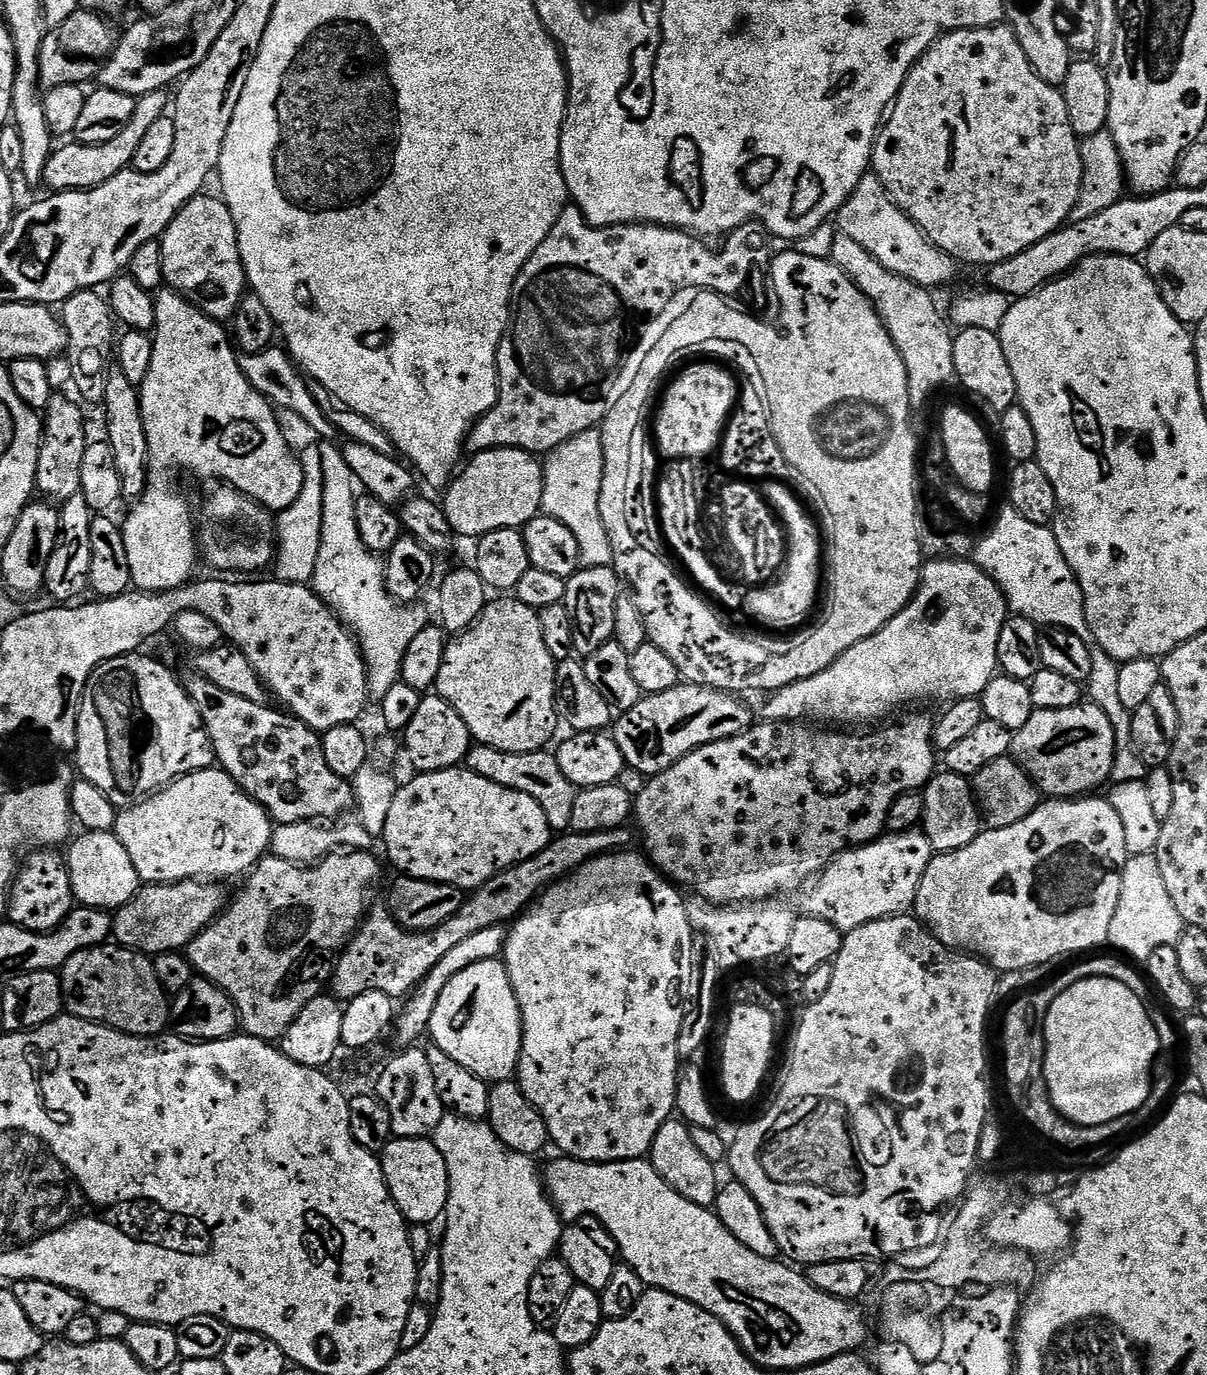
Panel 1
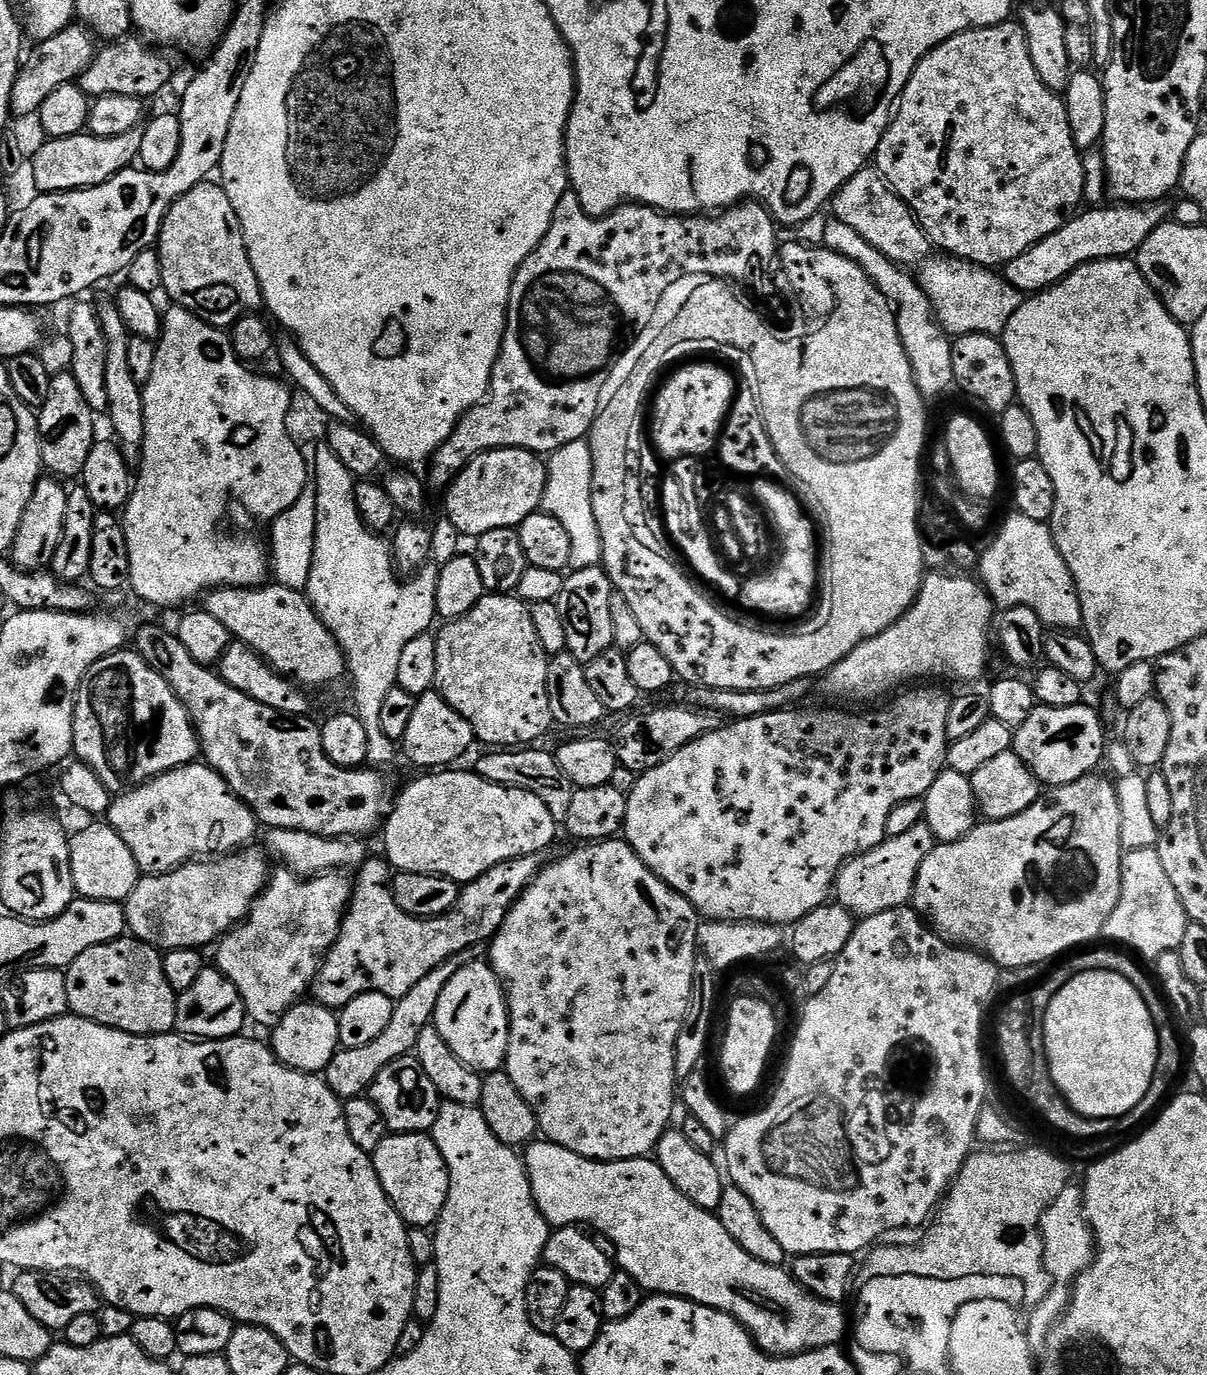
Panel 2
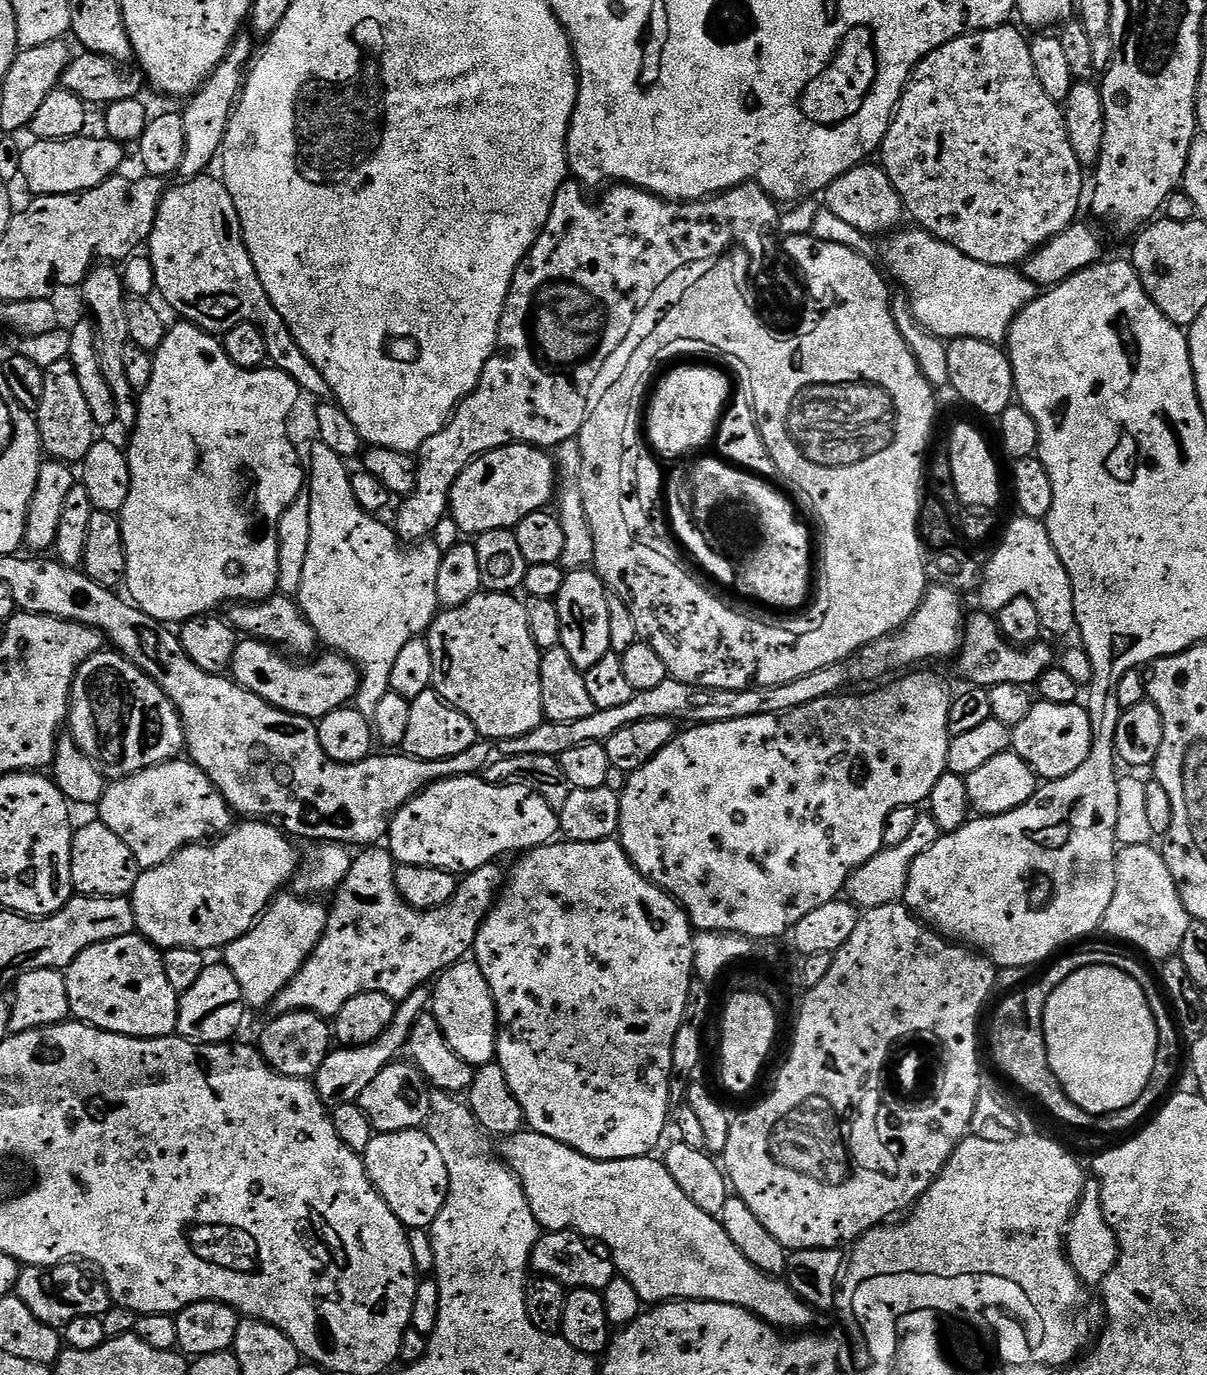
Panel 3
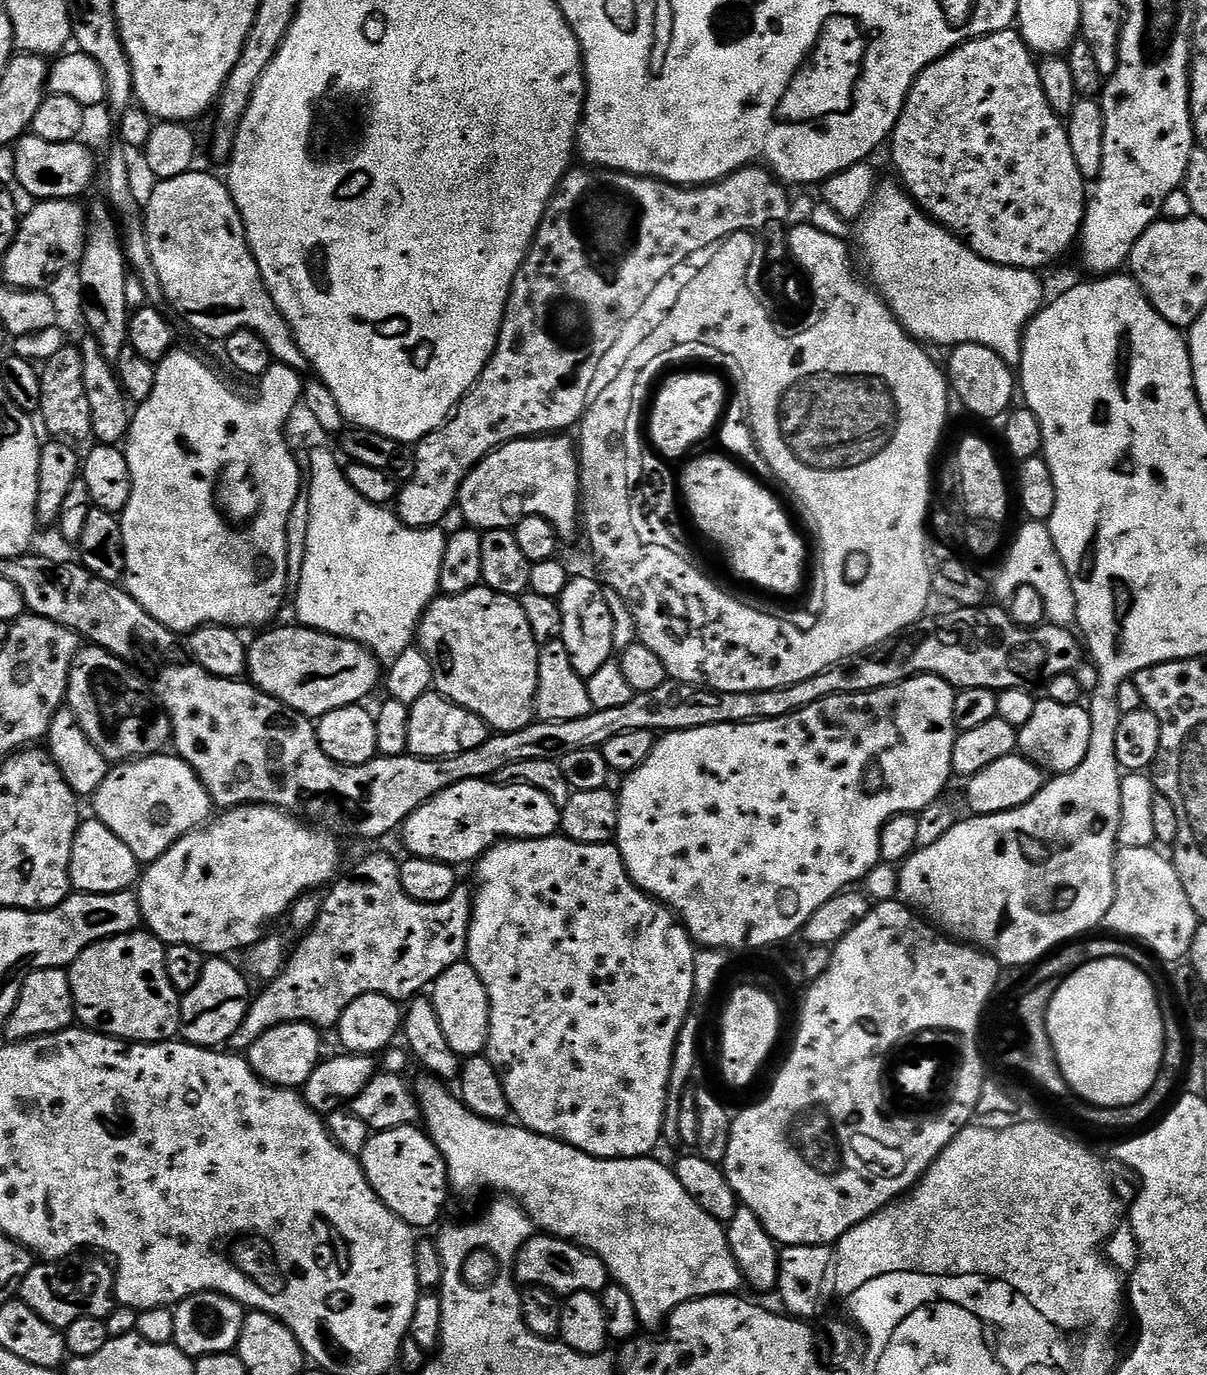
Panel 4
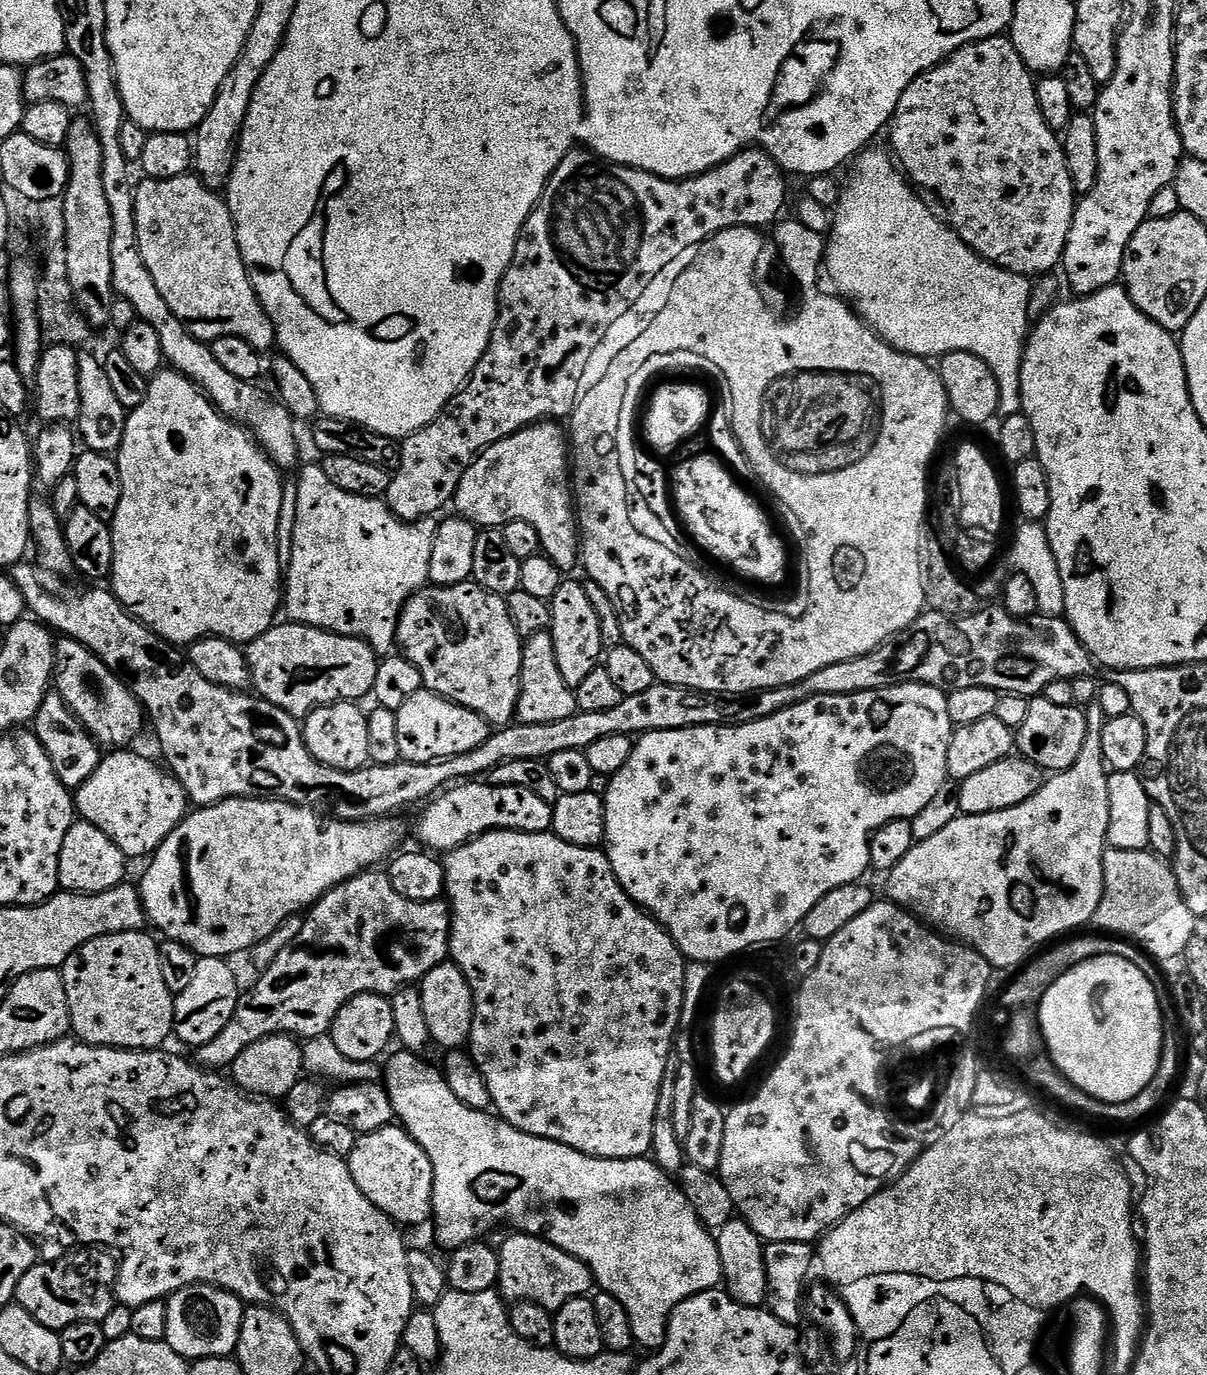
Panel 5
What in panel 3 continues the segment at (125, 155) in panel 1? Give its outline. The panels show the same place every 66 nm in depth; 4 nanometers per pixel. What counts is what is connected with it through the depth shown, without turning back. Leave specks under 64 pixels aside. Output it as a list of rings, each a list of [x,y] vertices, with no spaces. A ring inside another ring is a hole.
[[[91,134],[69,140],[36,140],[22,151],[20,176],[33,197],[88,192],[121,171],[124,152],[125,145],[119,144],[117,140],[95,140]]]

